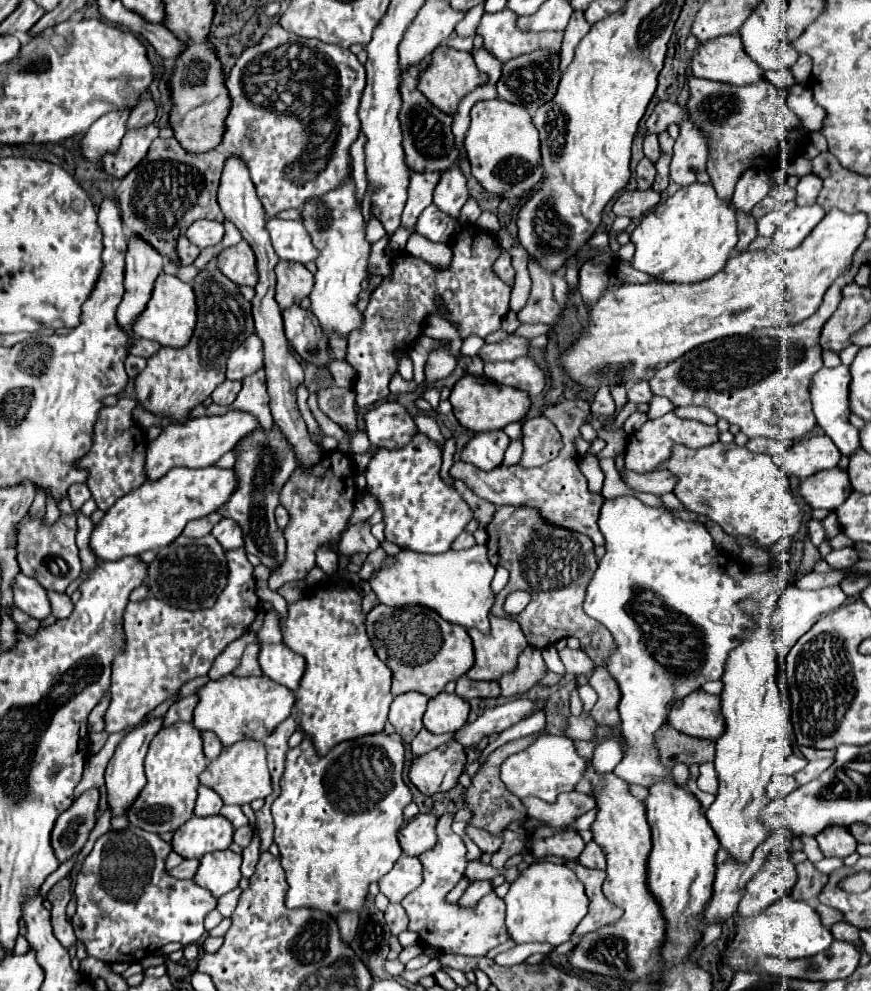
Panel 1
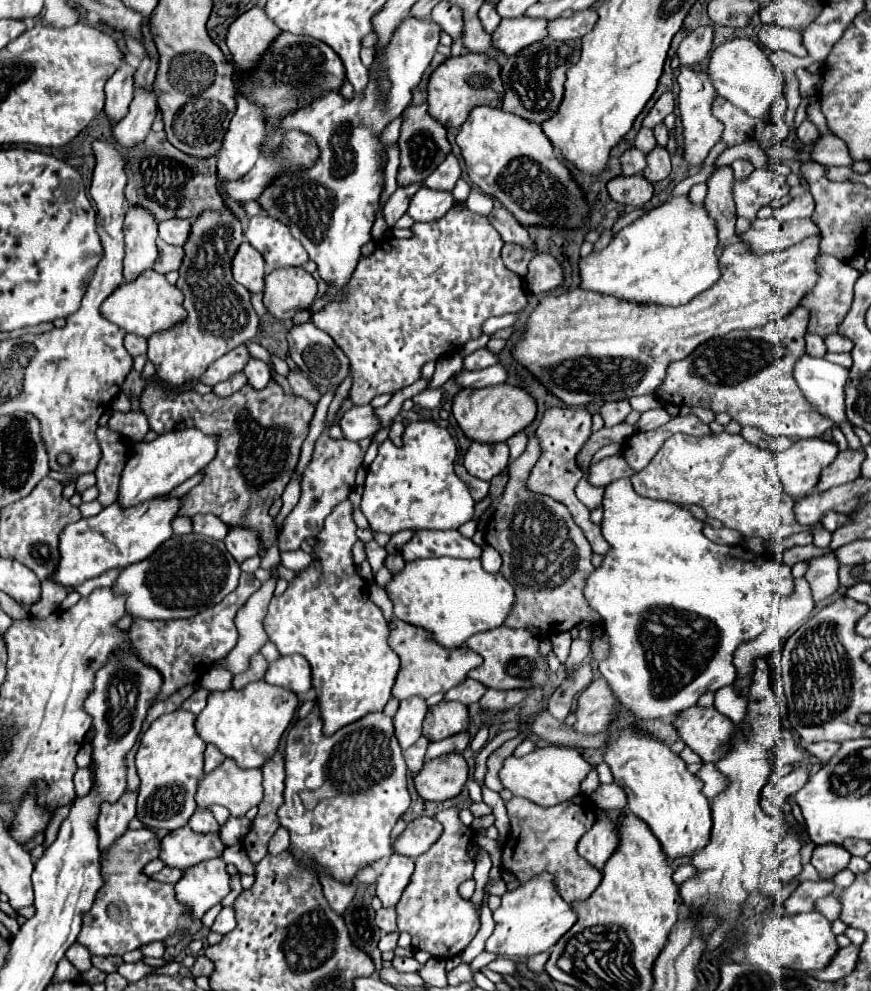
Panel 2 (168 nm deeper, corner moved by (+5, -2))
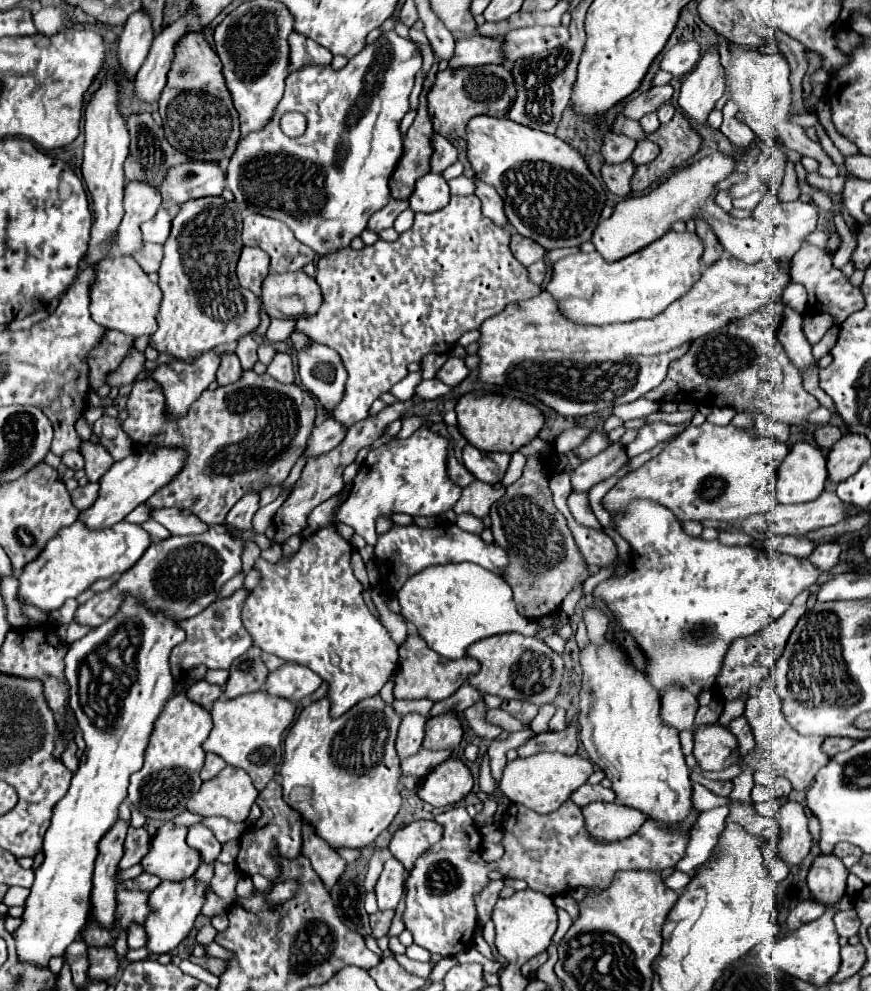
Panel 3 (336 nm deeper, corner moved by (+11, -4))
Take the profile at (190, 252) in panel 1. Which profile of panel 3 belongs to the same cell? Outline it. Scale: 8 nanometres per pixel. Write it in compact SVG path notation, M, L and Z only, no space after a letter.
M143 242L143 250L139 250L139 254L133 254L133 258L139 262L139 266L151 274L157 272L161 266L161 258L163 258L163 248L161 244L151 244L151 242Z

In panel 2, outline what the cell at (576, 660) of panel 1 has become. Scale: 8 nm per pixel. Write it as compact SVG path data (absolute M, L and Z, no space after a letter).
M561 632L561 634L551 636L551 642L553 642L553 652L555 652L555 656L559 658L561 664L565 664L567 656L569 656L569 646L571 646L571 636L569 636L569 632Z

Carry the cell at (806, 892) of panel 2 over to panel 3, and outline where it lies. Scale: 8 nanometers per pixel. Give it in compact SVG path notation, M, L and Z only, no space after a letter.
M815 900L801 902L795 910L791 910L791 914L787 918L787 926L789 926L789 930L797 930L799 926L803 926L807 922L817 920L823 912L825 912L825 908L821 904L817 904Z

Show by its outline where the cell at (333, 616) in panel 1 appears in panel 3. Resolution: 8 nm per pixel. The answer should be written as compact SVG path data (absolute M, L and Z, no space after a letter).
M333 524L319 528L315 534L305 538L299 550L271 564L263 558L255 560L255 570L261 572L261 582L249 592L241 620L247 632L253 638L253 644L263 652L271 652L283 660L299 662L309 666L315 674L319 674L325 682L329 682L329 700L331 700L331 716L337 718L345 714L359 700L377 694L389 676L397 668L397 644L391 640L387 628L375 620L361 596L361 582L353 576L351 568L351 544L335 530Z

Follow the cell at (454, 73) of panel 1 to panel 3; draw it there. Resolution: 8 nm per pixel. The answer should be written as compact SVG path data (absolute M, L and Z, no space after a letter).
M487 64L459 70L447 68L437 74L437 80L427 94L427 106L433 118L433 128L445 138L465 138L467 122L473 116L485 114L493 118L505 118L513 102L515 102L515 80L511 78L511 70L503 64Z

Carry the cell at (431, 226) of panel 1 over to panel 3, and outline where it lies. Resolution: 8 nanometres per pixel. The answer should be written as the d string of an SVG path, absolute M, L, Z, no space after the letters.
M425 174L417 180L415 192L409 198L413 212L437 212L449 202L449 186L441 174Z

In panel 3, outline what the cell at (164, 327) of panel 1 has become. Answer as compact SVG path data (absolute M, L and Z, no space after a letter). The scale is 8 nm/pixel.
M103 258L93 266L95 278L89 288L89 310L91 318L109 330L119 330L127 336L139 338L143 334L153 334L157 330L157 312L163 298L159 286L147 278L141 266L133 258Z

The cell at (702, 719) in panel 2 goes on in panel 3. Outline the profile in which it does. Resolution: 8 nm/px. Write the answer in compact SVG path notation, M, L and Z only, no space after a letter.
M719 724L695 728L693 754L703 770L725 770L739 758L737 738Z

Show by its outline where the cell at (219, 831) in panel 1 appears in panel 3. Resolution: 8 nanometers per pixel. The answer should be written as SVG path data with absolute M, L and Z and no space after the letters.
M165 822L151 840L151 848L141 862L143 870L171 882L191 878L201 864L201 856L191 846L187 846L185 836L187 828Z

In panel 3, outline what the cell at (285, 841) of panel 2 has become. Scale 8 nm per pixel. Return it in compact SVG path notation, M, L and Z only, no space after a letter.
M303 822L303 856L311 860L313 870L321 876L327 888L331 888L343 874L345 860L337 854L337 850L331 850L331 846L327 846L327 842L323 842L323 838L319 838L307 822Z

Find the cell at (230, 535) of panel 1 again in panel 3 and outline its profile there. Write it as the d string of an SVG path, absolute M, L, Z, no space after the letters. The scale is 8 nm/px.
M163 508L163 510L151 510L151 518L163 524L171 534L183 536L183 534L201 534L207 530L207 524L201 522L195 514L189 510L175 510L175 508Z

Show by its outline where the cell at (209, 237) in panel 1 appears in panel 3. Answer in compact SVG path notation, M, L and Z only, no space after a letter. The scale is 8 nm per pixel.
M159 210L155 214L155 218L151 218L151 222L143 222L143 240L145 242L157 242L157 244L163 244L169 236L169 230L171 230L171 214L167 210Z

